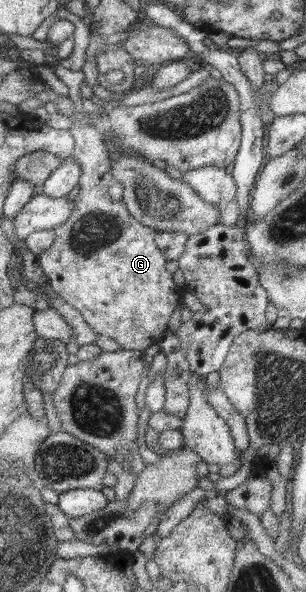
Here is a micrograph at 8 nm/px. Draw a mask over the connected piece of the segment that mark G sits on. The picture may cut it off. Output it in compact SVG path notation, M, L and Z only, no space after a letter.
M35 79L33 89L34 98L38 98L43 103L43 107L49 102L54 103L58 113L74 122L74 125L68 129L75 138L72 157L81 168L78 181L80 189L78 196L73 200L75 207L62 224L53 228L56 235L55 242L48 250L44 250L37 256L38 264L44 271L52 290L79 310L94 332L100 336L113 338L122 349L144 351L148 346L159 341L169 330L167 327L169 320L182 300L183 291L174 283L172 273L166 271L165 263L168 260L156 245L157 231L134 218L121 199L111 199L108 194L108 188L113 184L110 160L112 156L108 153L112 150L108 149L108 141L104 133L100 132L94 124L89 124L88 114L84 113L84 110L76 111L72 100L54 93L43 79Z

